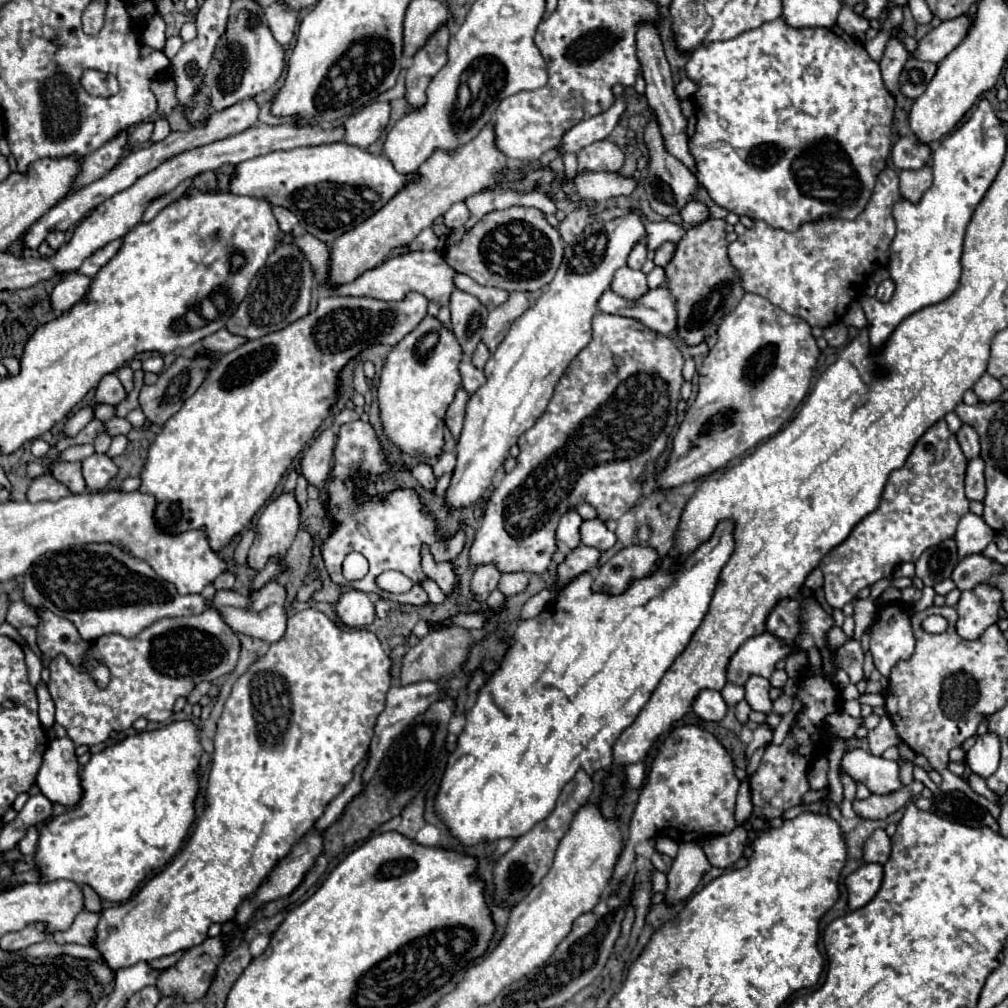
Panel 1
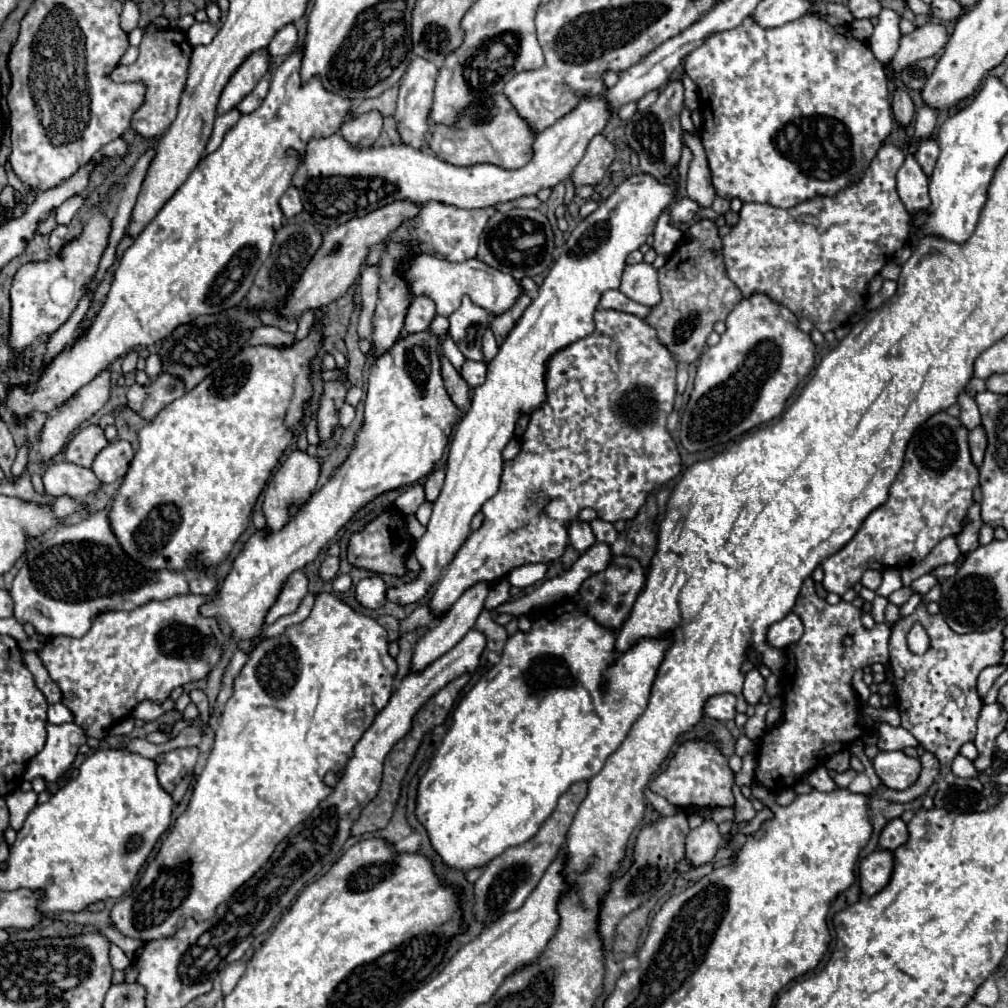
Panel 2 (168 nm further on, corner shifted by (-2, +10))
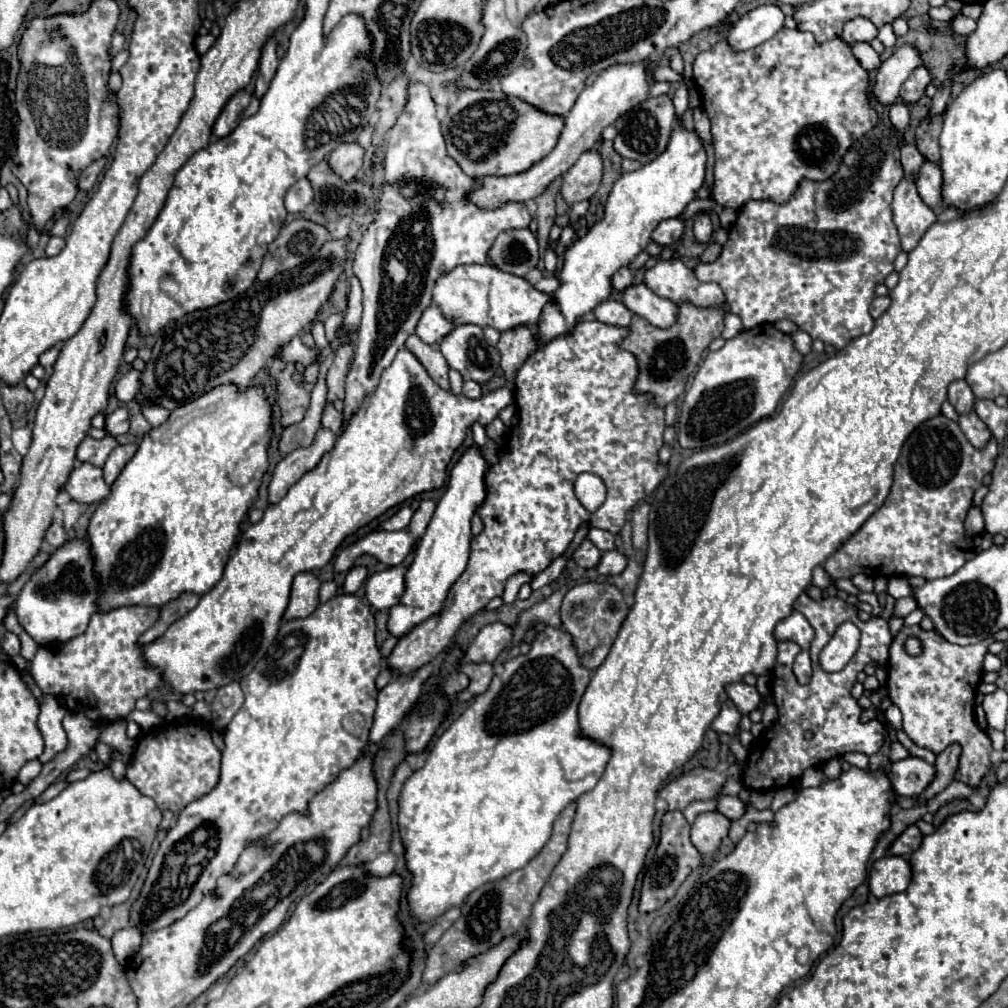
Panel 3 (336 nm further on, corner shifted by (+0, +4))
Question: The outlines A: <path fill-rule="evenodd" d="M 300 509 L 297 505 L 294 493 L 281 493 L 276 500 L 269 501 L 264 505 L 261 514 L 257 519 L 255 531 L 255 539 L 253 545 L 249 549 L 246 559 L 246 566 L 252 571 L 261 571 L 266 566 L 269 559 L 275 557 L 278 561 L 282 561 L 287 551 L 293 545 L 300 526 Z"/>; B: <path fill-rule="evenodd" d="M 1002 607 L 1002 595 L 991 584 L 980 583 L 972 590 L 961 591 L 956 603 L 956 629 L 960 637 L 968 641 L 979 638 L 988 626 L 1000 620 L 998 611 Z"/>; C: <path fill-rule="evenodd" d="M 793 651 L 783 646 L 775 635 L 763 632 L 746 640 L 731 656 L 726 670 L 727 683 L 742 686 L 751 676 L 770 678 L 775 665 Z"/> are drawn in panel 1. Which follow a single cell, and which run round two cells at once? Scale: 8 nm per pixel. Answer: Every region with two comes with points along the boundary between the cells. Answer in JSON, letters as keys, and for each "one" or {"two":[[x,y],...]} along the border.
{"A":"one","B":"one","C":"one"}

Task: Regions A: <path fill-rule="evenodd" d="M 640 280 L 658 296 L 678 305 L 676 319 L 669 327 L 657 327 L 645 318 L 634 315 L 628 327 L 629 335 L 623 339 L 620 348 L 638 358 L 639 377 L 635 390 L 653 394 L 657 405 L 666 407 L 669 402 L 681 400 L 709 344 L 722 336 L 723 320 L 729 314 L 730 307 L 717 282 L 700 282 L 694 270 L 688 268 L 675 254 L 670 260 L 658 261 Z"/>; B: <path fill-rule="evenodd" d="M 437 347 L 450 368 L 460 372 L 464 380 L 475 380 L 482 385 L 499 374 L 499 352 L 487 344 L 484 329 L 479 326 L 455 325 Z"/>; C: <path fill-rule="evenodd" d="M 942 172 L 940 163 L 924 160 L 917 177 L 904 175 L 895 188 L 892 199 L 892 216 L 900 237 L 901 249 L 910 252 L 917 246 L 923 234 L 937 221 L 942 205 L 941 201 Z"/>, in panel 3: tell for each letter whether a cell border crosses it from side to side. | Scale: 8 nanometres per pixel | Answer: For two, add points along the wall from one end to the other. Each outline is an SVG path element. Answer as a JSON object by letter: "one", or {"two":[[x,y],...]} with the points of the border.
{"A":{"two":[[725,301],[718,305],[708,306],[695,305],[692,302],[684,302],[678,305]]},"B":"one","C":{"two":[[915,178],[915,187],[918,195],[937,212]]}}

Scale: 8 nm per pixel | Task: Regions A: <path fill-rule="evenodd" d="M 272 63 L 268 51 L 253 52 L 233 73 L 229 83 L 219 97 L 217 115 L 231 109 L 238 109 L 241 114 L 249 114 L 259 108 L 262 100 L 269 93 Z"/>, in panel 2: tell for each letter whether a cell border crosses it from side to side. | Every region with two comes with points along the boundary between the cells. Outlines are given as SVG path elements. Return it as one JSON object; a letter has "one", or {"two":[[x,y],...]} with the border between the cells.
{"A":{"two":[[270,72],[268,71],[256,83],[236,108]]}}

